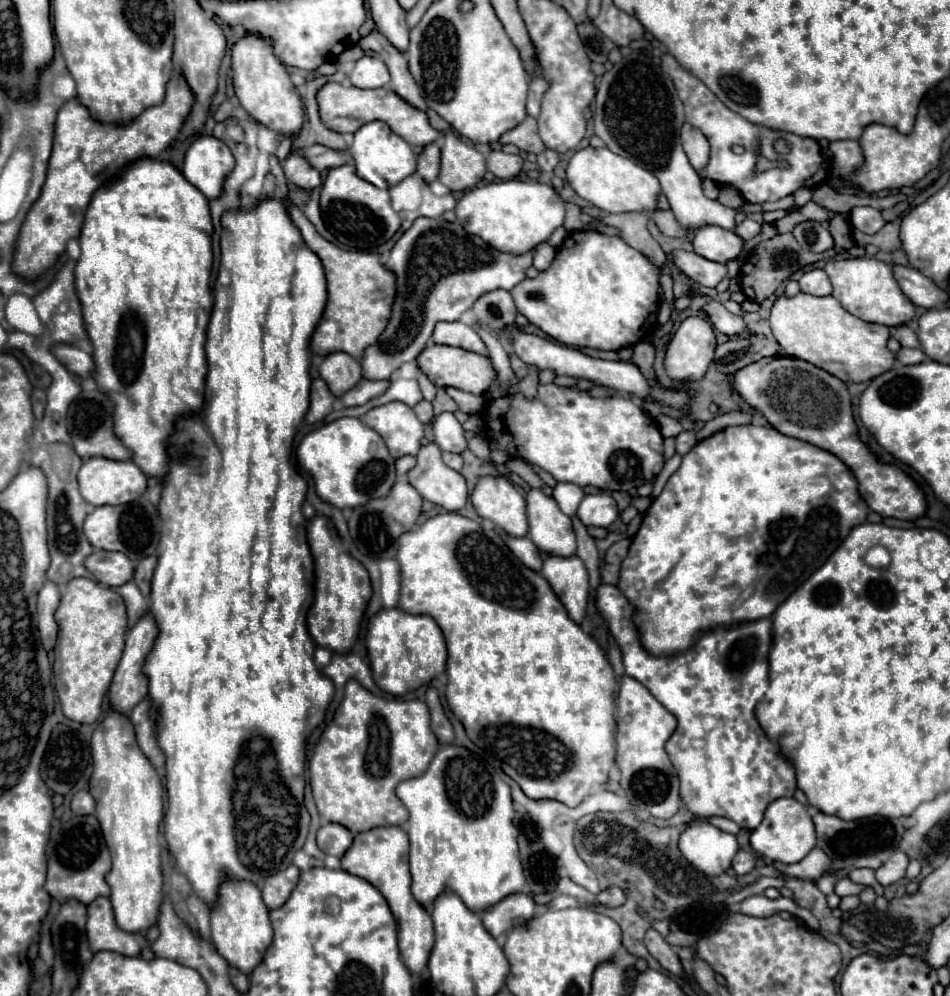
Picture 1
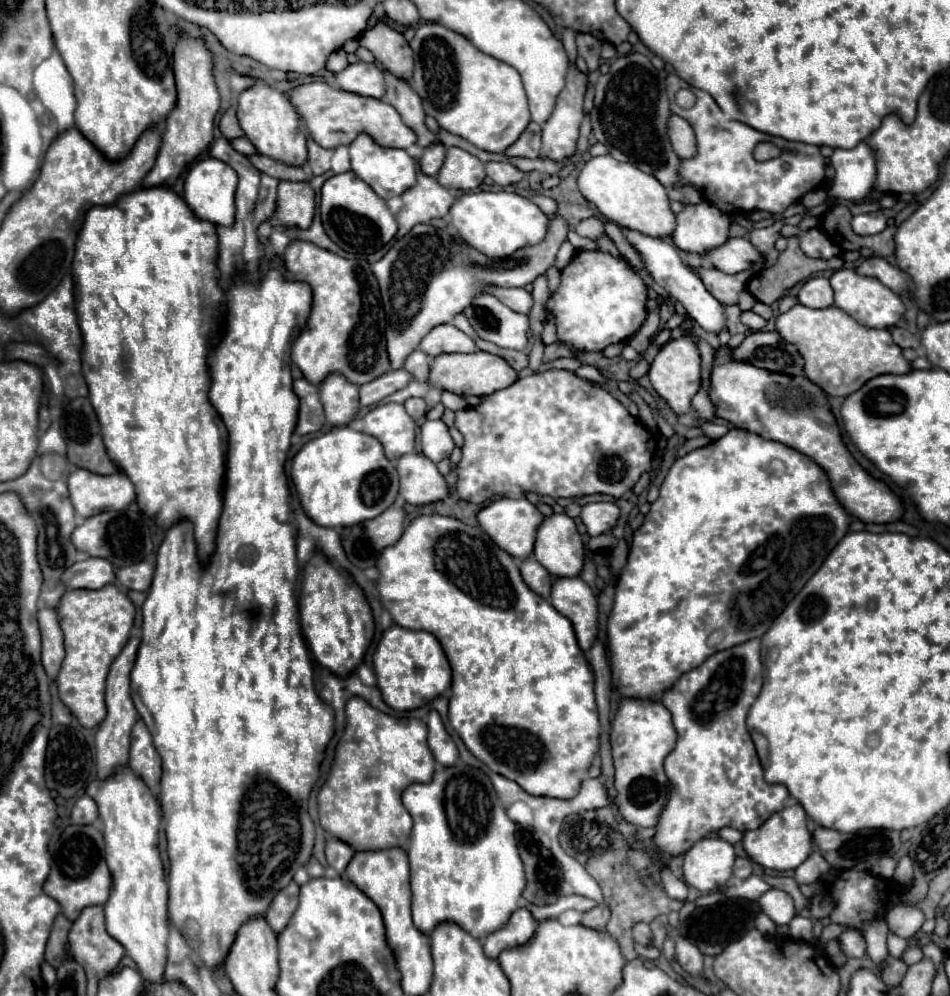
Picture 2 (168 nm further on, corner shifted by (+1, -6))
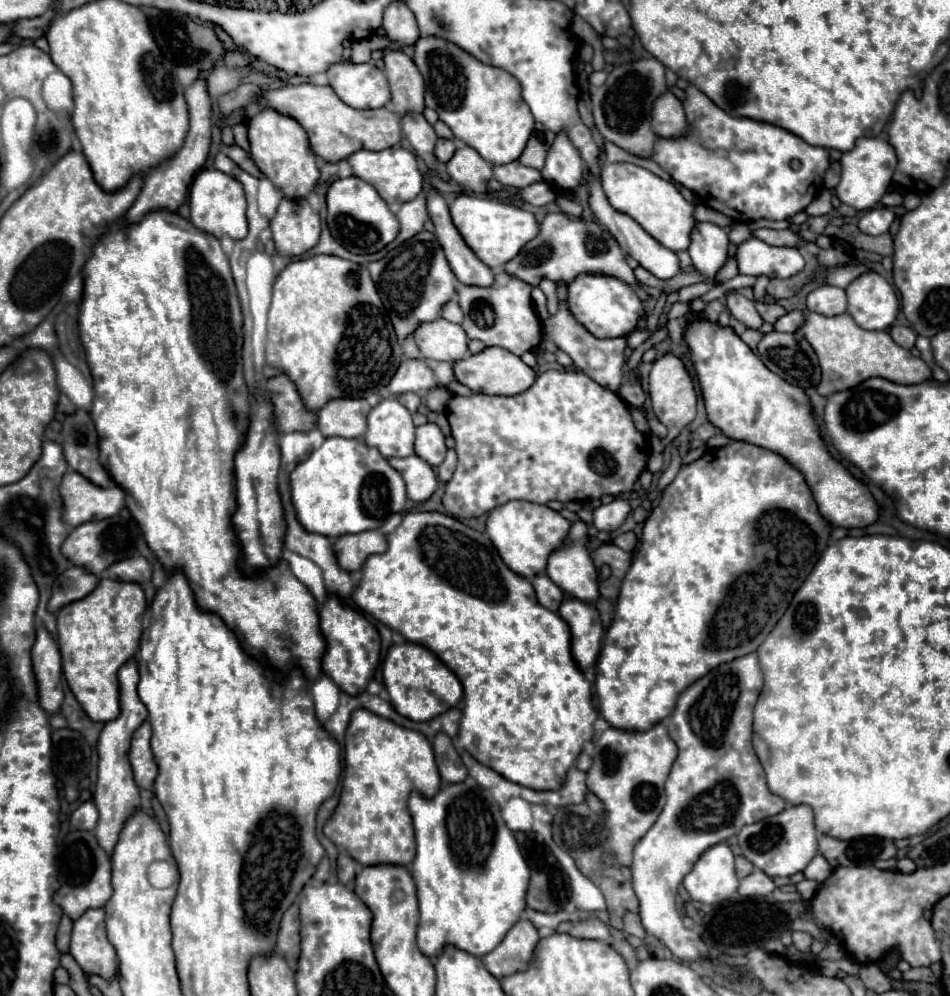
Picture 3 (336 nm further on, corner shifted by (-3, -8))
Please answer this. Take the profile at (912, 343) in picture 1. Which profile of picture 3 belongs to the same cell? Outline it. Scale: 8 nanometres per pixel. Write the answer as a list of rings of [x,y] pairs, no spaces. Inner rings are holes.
[[[891,326],[891,328],[889,328],[889,334],[891,334],[891,338],[893,338],[899,346],[903,346],[903,348],[907,348],[907,350],[915,346],[917,334],[915,334],[911,328],[907,328],[907,326]]]

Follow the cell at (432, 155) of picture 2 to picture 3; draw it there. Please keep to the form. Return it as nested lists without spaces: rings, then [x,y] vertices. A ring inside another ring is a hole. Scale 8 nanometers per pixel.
[[[439,138],[437,140],[437,146],[435,146],[435,156],[439,158],[439,162],[449,162],[451,160],[451,156],[453,156],[453,152],[455,152],[455,142],[453,140],[447,140],[447,138]]]

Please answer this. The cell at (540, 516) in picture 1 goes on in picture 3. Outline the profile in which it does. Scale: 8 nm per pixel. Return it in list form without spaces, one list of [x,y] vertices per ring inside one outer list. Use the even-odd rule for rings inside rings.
[[[575,522],[573,528],[569,530],[565,546],[549,556],[547,576],[565,594],[595,604],[599,598],[599,576],[585,548],[585,542],[587,542],[587,526],[583,522]]]

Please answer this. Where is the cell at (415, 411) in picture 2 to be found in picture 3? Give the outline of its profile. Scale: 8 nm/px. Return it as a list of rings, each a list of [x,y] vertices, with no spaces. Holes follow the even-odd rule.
[[[405,392],[399,396],[399,402],[409,410],[409,412],[417,412],[419,404],[421,404],[421,396],[415,392]]]

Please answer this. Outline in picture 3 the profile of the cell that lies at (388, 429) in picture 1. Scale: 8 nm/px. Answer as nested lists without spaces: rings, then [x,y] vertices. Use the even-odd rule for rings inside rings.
[[[381,400],[367,416],[365,442],[385,458],[413,454],[415,424],[411,412],[397,400]]]

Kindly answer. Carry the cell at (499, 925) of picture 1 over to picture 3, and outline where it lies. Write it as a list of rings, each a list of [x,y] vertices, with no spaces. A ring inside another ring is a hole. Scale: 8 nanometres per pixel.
[[[519,920],[503,938],[503,942],[483,956],[485,968],[497,978],[511,976],[513,972],[521,972],[533,960],[533,952],[539,944],[539,934],[529,920]]]

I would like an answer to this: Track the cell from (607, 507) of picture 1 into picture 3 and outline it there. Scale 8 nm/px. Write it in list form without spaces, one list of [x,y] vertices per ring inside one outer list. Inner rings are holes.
[[[615,498],[607,504],[601,504],[597,510],[593,510],[593,526],[597,530],[605,530],[605,532],[617,530],[625,522],[629,510],[631,510],[631,506],[623,498]]]

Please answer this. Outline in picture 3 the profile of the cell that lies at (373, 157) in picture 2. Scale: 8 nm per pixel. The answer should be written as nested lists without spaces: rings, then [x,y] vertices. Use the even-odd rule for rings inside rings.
[[[401,146],[385,148],[385,150],[379,150],[379,152],[359,150],[359,152],[351,154],[347,160],[353,166],[353,174],[357,178],[369,182],[371,186],[375,186],[375,190],[379,192],[379,196],[387,204],[391,204],[391,202],[409,202],[417,194],[421,194],[421,190],[423,190],[423,176],[417,168],[417,160],[415,160],[413,152],[409,152]]]

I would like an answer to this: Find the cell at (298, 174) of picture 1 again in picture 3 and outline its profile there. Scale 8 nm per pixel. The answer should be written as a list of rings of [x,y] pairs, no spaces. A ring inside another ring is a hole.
[[[283,198],[271,220],[275,250],[281,256],[299,256],[319,242],[321,222],[307,200]]]

